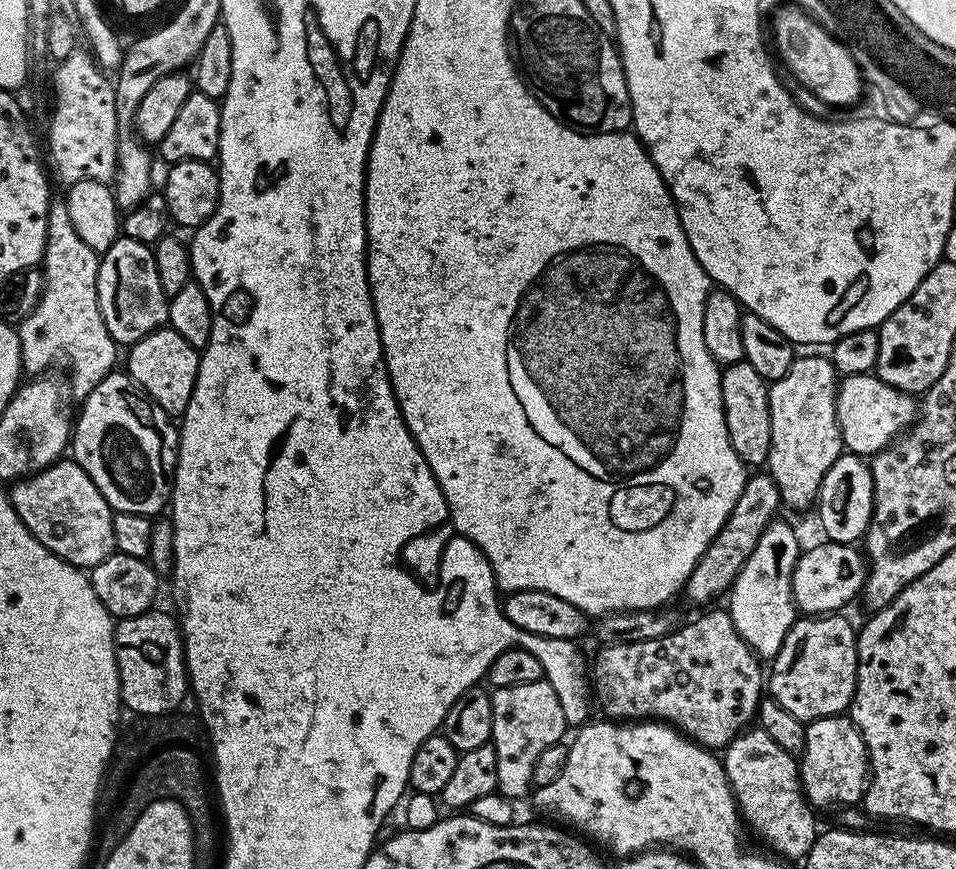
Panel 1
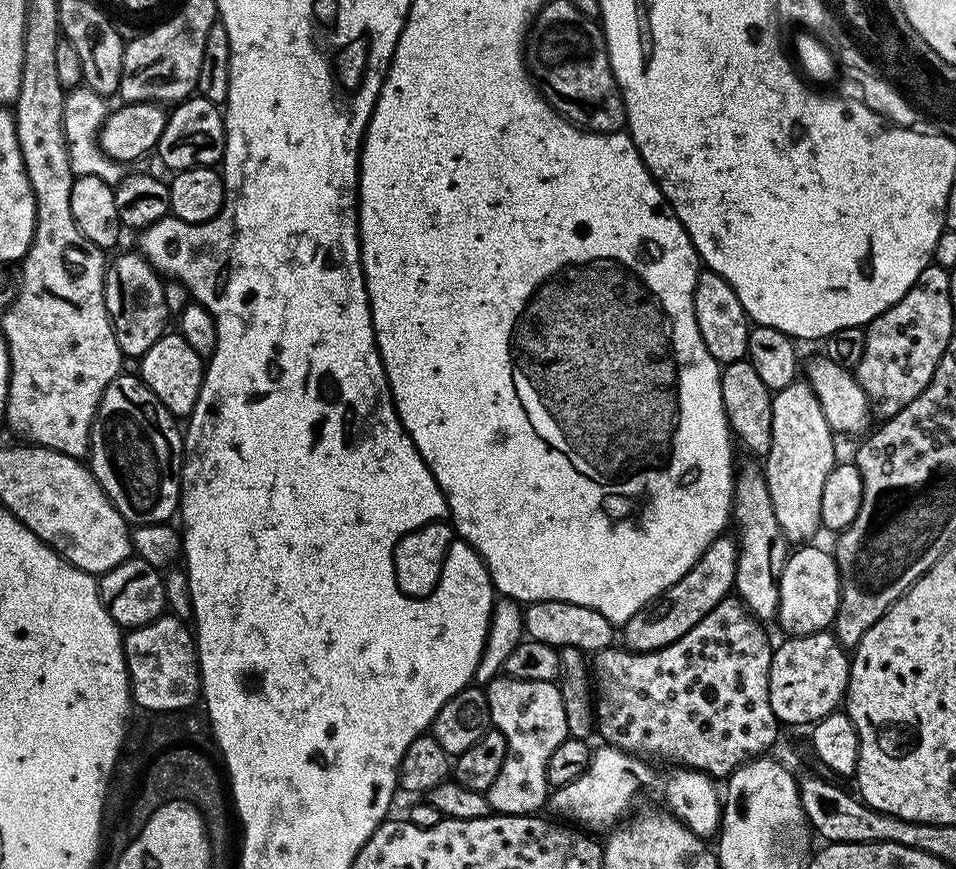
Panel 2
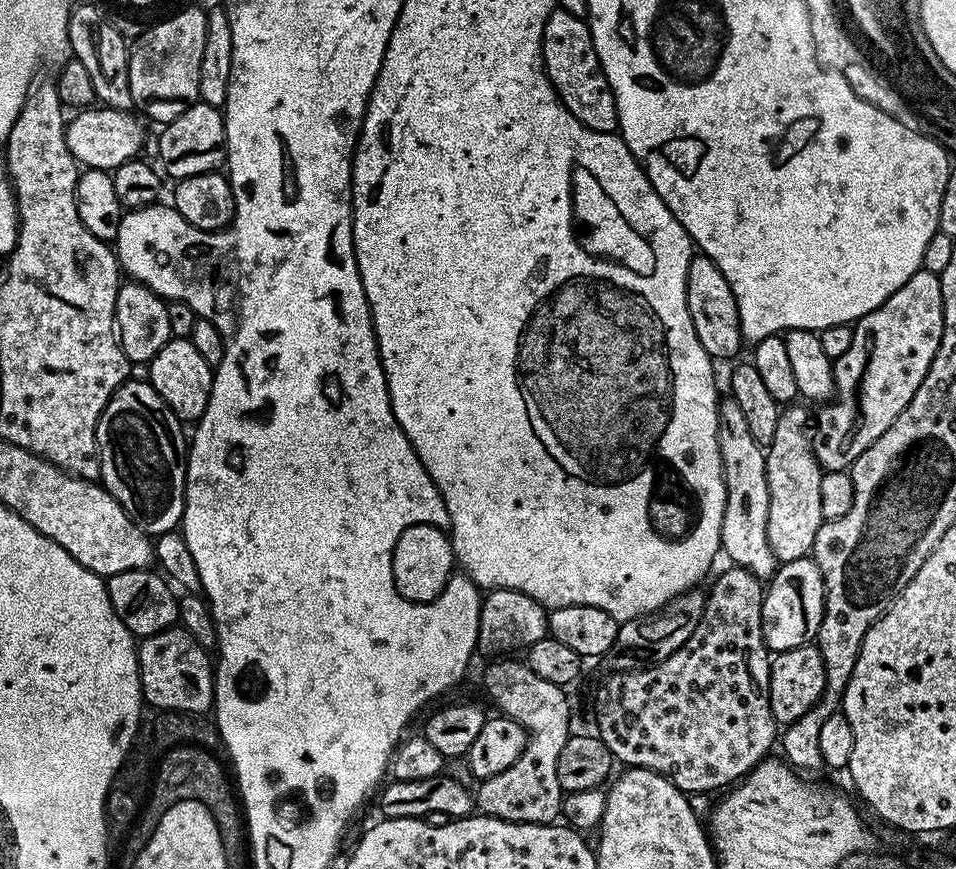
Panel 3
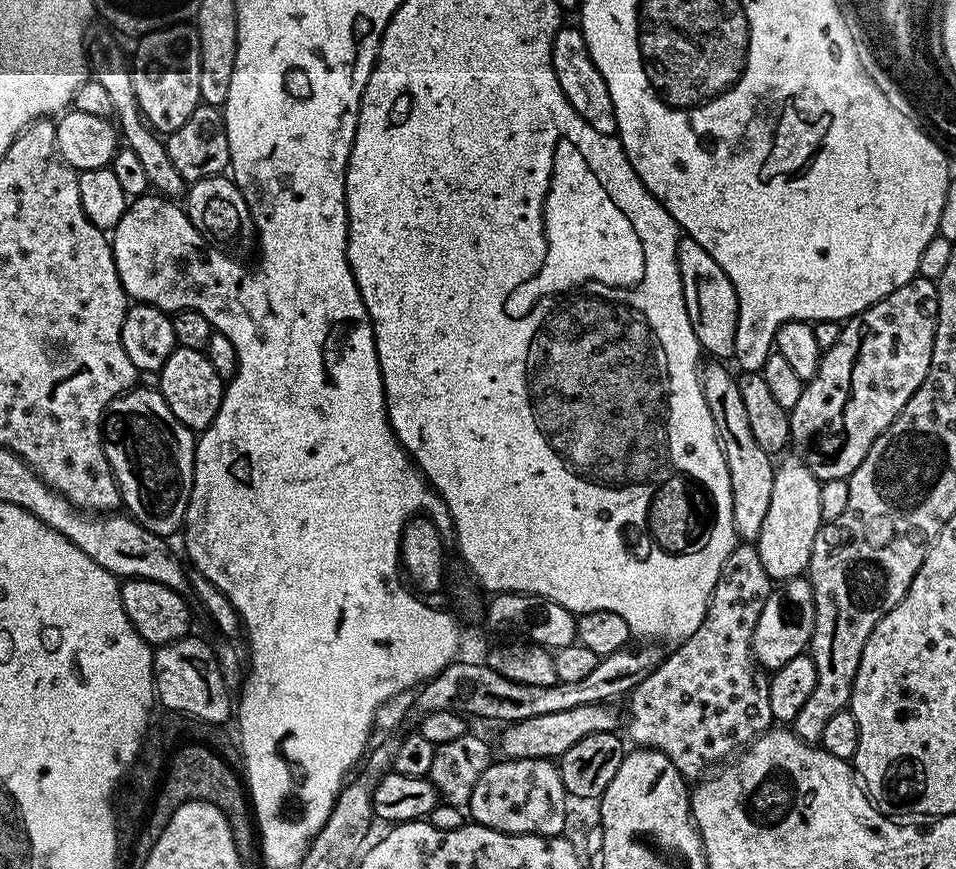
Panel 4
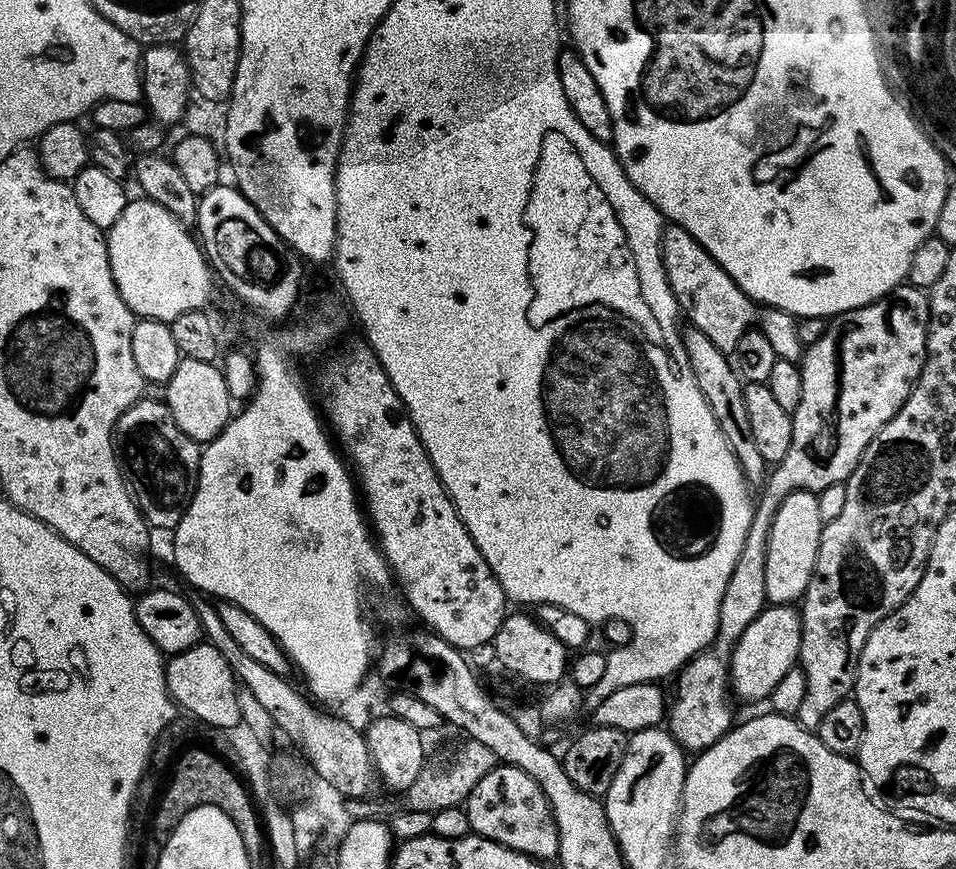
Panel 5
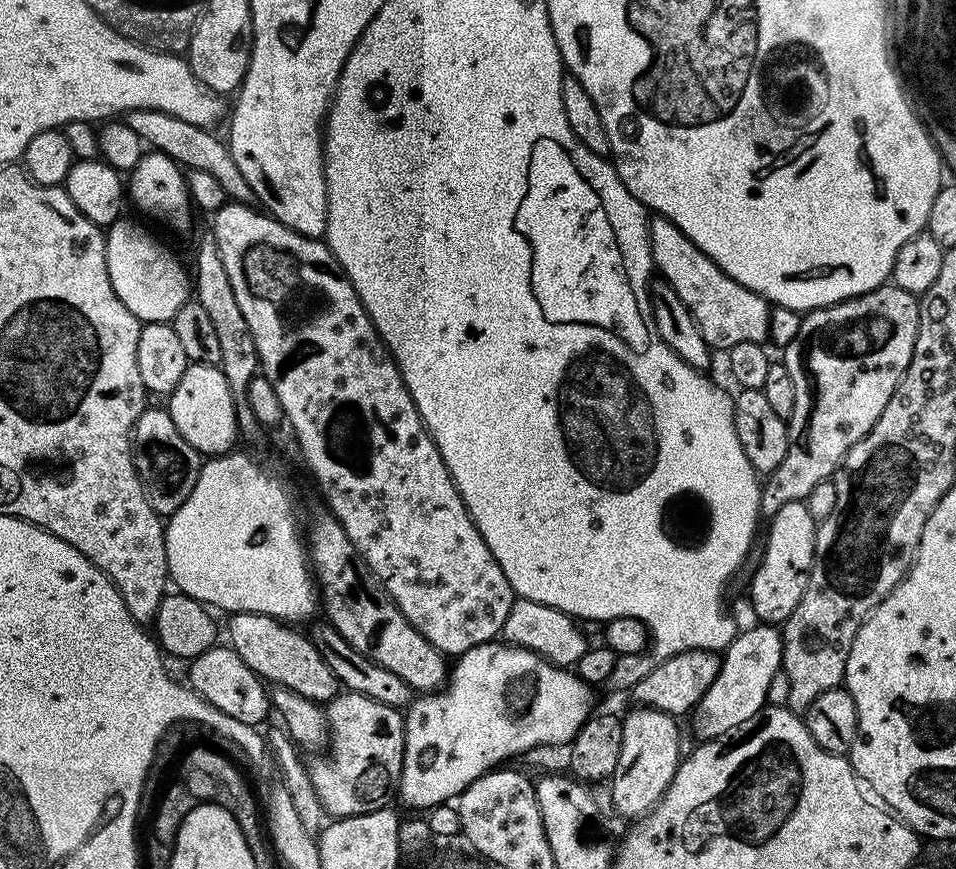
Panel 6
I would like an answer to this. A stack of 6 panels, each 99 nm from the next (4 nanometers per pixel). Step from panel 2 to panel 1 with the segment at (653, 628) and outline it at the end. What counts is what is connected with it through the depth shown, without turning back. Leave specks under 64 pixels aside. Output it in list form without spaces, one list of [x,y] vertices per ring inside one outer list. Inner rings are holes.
[[[761,472],[754,477],[752,475],[745,481],[742,494],[735,503],[734,509],[728,516],[726,522],[722,526],[722,530],[712,540],[710,546],[703,552],[702,558],[695,564],[694,570],[691,571],[690,578],[687,579],[682,592],[686,594],[687,598],[694,604],[704,604],[716,596],[725,595],[736,580],[737,575],[741,572],[742,566],[746,562],[746,558],[754,552],[755,546],[758,544],[758,538],[765,532],[766,526],[777,515],[777,508],[781,507],[782,501],[780,498],[780,491],[777,484],[774,482],[772,476],[766,472]]]

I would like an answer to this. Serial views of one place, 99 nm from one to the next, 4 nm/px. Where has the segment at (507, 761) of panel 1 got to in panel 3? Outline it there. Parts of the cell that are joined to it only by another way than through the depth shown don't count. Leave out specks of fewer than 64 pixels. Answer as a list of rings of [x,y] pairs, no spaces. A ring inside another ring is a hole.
[[[496,658],[492,661],[493,664],[489,666],[484,672],[484,688],[488,691],[488,696],[497,704],[499,711],[503,715],[510,717],[514,722],[518,722],[523,726],[524,731],[528,734],[528,741],[522,750],[522,754],[514,762],[514,766],[506,766],[506,770],[502,770],[502,774],[494,774],[494,778],[489,780],[479,781],[478,787],[474,792],[474,804],[477,809],[485,816],[493,816],[499,820],[509,820],[510,822],[518,822],[519,824],[550,824],[553,823],[561,815],[562,812],[562,793],[560,790],[560,783],[558,782],[558,754],[562,754],[562,746],[566,746],[570,735],[568,729],[568,696],[563,687],[554,682],[546,682],[546,678],[538,678],[538,674],[534,674],[534,670],[530,670],[530,666],[523,660],[506,660],[510,658]]]

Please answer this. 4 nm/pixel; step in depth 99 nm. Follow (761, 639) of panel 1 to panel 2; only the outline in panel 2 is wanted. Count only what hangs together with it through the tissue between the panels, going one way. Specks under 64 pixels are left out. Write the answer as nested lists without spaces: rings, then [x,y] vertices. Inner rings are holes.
[[[748,468],[737,475],[732,490],[734,524],[740,527],[738,535],[737,574],[734,592],[744,607],[761,622],[771,621],[778,610],[778,590],[782,570],[790,555],[790,542],[785,538],[782,526],[774,514],[774,502],[770,502],[768,482],[761,469]]]

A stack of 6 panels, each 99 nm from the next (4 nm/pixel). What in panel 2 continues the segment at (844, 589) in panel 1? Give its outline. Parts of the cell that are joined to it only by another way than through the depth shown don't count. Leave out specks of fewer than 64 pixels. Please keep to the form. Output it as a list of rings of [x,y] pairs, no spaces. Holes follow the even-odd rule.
[[[800,546],[800,548],[791,553],[786,562],[786,566],[782,570],[782,578],[780,579],[780,589],[778,590],[778,610],[775,614],[775,619],[780,620],[780,624],[785,628],[785,633],[788,636],[805,636],[806,634],[814,634],[815,632],[822,632],[831,629],[836,622],[836,615],[838,614],[838,606],[840,605],[840,567],[836,565],[836,557],[831,551],[828,552],[824,548],[804,548],[808,546]]]

